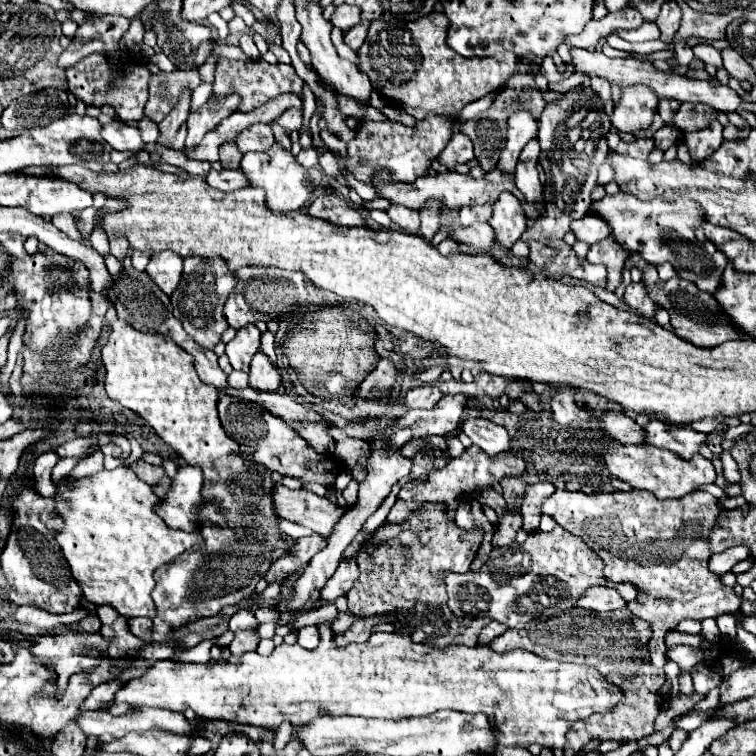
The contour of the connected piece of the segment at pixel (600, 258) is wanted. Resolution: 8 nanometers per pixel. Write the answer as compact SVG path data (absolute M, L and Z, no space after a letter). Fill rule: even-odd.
M608 236L606 240L592 244L586 258L592 264L604 264L608 268L608 288L606 290L614 292L620 286L620 270L624 268L628 252L612 236Z

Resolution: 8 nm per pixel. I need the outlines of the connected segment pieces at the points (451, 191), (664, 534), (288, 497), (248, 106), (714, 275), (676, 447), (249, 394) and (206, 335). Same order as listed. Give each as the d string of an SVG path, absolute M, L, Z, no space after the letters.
M494 166L488 174L484 174L480 180L468 176L468 174L458 174L458 172L446 172L446 174L436 174L436 176L420 176L414 184L394 184L390 180L384 180L382 176L376 176L376 180L372 180L376 190L390 200L392 204L402 204L408 206L412 210L418 210L426 204L426 200L430 198L440 198L444 202L444 206L454 206L454 208L462 208L462 206L476 206L476 204L494 204L496 196L500 196L502 190L508 192L516 192L514 186L514 176L512 174L504 174L498 170L498 166Z
M556 490L544 502L544 514L550 514L600 554L608 580L632 582L642 590L636 600L628 602L628 608L652 624L654 636L648 642L648 654L650 664L659 670L667 663L664 636L682 618L704 620L740 610L734 590L726 588L720 576L708 572L708 526L714 526L720 512L718 500L708 492L692 492L680 500L658 500L646 490L592 496Z
M276 484L272 500L280 518L302 524L324 538L330 536L338 518L348 512L348 508L336 506L328 498L320 498L308 490L290 490L282 484Z
M220 58L218 66L216 66L216 80L214 80L214 96L228 96L232 92L242 96L240 102L240 112L250 112L262 104L266 104L268 100L272 100L278 94L284 92L294 92L294 94L302 94L302 80L296 74L294 66L290 64L268 64L262 58L258 60L228 60L228 58Z
M618 192L614 196L604 196L592 206L592 210L600 212L600 216L608 220L612 236L616 236L628 252L640 254L648 264L670 262L678 270L678 276L694 282L704 292L712 294L720 288L728 258L704 236L702 222L706 220L706 212L690 196L676 196L670 202L662 198L642 202L632 194Z
M650 420L644 426L644 442L658 448L666 448L682 458L690 458L700 452L700 444L706 440L706 434L694 432L692 428L666 424L660 420Z
M226 386L226 388L222 388L222 392L230 394L230 396L244 398L244 400L252 400L252 402L264 406L266 410L270 410L274 416L280 416L280 418L300 418L300 420L306 420L306 422L324 420L320 414L316 414L312 410L306 410L304 406L300 406L298 402L294 402L294 398L290 398L286 394L262 392L262 390L254 390L250 386L244 388L244 390L236 390L232 386Z
M188 256L184 258L184 270L178 288L172 292L172 312L182 322L184 330L196 340L202 348L214 348L220 342L222 332L228 328L224 316L224 304L236 284L236 274L228 270L226 262L220 256Z

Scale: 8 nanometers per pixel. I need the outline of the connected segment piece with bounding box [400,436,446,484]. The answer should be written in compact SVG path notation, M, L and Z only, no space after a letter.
M430 436L430 438L422 438L422 440L412 440L408 442L402 452L404 456L412 456L414 458L414 468L410 472L408 478L404 478L400 484L406 484L408 480L426 476L432 466L434 460L446 450L446 437L445 436Z

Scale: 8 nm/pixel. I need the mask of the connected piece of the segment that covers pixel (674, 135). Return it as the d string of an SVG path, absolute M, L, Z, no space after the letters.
M666 124L666 126L658 128L652 138L654 138L656 146L660 146L662 150L666 150L666 148L670 148L674 144L680 144L684 140L684 132L680 132L678 128L672 128L670 124Z

